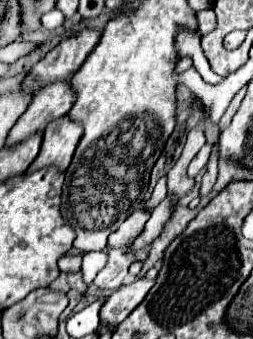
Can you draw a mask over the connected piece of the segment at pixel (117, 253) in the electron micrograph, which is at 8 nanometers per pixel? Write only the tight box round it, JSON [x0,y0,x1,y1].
[93,246,149,292]

